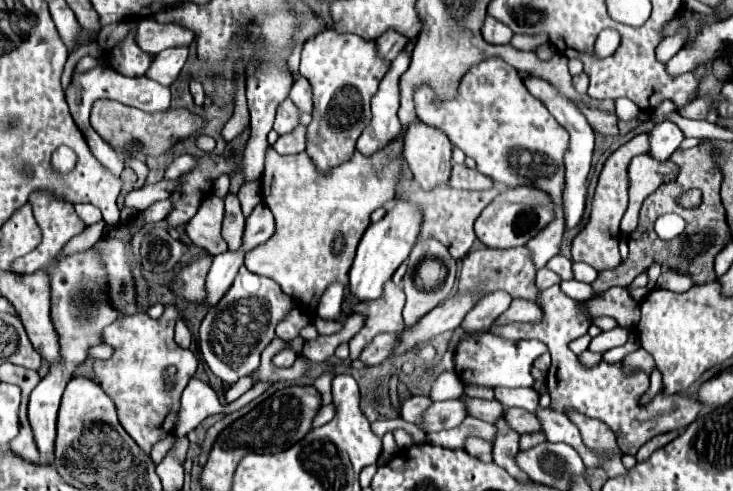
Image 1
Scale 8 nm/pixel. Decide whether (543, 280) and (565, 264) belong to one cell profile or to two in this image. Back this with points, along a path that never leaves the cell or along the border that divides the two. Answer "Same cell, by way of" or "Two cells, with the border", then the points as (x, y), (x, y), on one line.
Two cells, with the border (546, 267), (550, 270), (553, 270), (561, 278), (561, 280)

